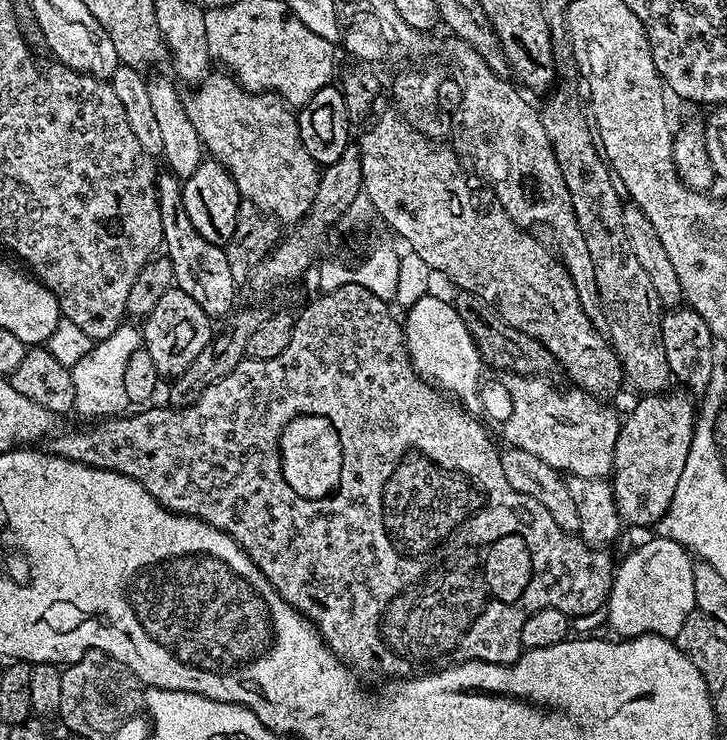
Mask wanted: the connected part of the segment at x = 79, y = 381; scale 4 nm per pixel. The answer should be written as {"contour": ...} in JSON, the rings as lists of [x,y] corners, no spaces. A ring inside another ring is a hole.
{"contour":[[[128,322],[121,323],[110,338],[95,341],[86,358],[79,360],[70,370],[76,384],[75,411],[84,416],[98,416],[94,418],[116,418],[127,413],[130,405],[126,398],[126,362],[130,362],[130,354],[141,351],[141,348],[141,329],[131,328]]]}

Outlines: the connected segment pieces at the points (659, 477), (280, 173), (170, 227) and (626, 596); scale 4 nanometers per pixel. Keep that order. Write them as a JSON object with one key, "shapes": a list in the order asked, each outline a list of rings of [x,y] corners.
{"shapes":[[[[672,391],[640,398],[632,413],[623,417],[618,442],[614,442],[610,483],[616,510],[625,525],[633,524],[636,528],[659,525],[661,518],[670,512],[674,490],[680,488],[682,466],[686,466],[690,454],[698,412],[683,391]]],[[[235,78],[232,79],[232,88],[234,102],[194,102],[192,95],[187,97],[188,117],[194,130],[198,130],[198,138],[204,144],[207,155],[232,175],[241,197],[247,203],[258,206],[284,226],[295,220],[303,221],[312,210],[321,169],[302,144],[297,113],[271,90],[250,92]]],[[[161,175],[157,179],[156,197],[164,231],[162,244],[165,249],[168,247],[166,255],[176,275],[175,287],[190,294],[190,298],[194,298],[194,302],[198,302],[198,306],[202,306],[202,310],[206,310],[210,318],[227,317],[233,311],[232,303],[235,302],[238,291],[236,279],[230,274],[230,262],[226,262],[226,254],[221,245],[206,242],[206,238],[202,238],[202,234],[198,234],[198,230],[190,226],[190,218],[186,218],[181,181],[175,175],[167,175]]],[[[659,534],[653,535],[653,540],[640,544],[624,561],[619,561],[612,578],[612,588],[608,591],[608,624],[620,638],[635,636],[663,636],[674,638],[682,630],[686,618],[696,612],[694,598],[694,560],[688,549],[678,542]]]]}

